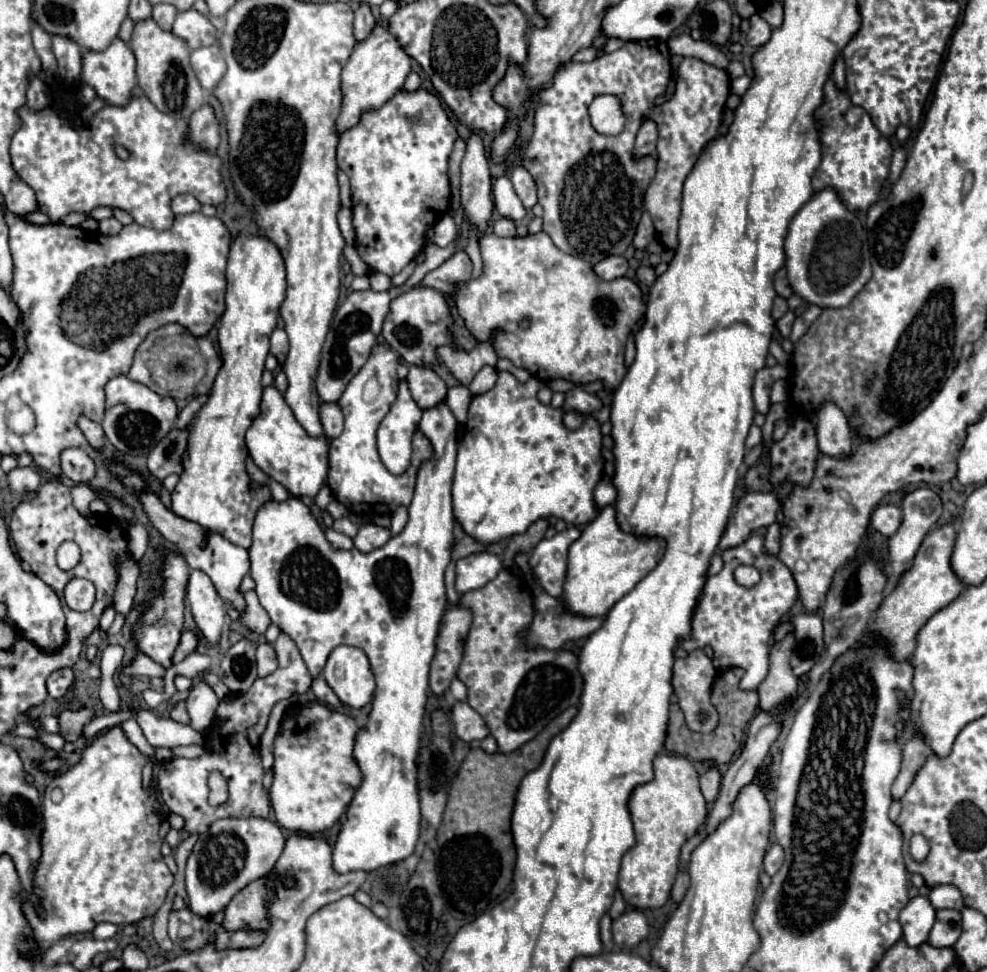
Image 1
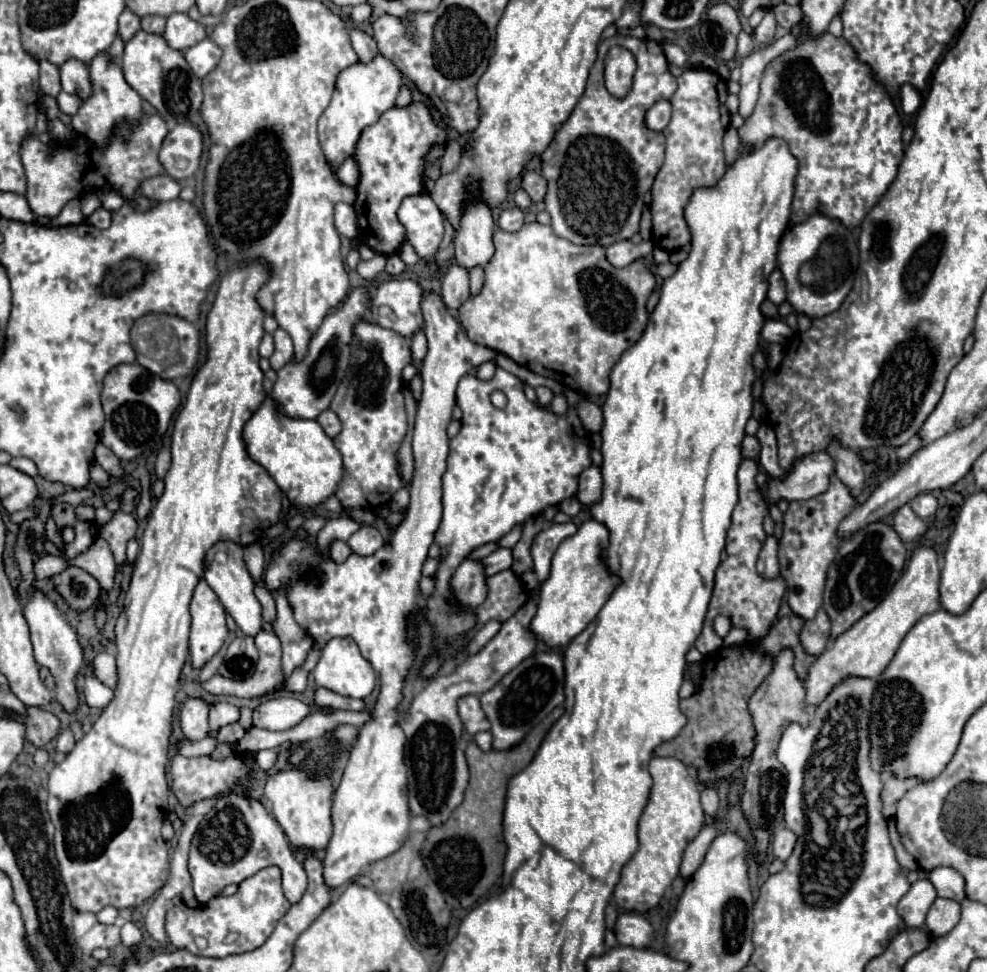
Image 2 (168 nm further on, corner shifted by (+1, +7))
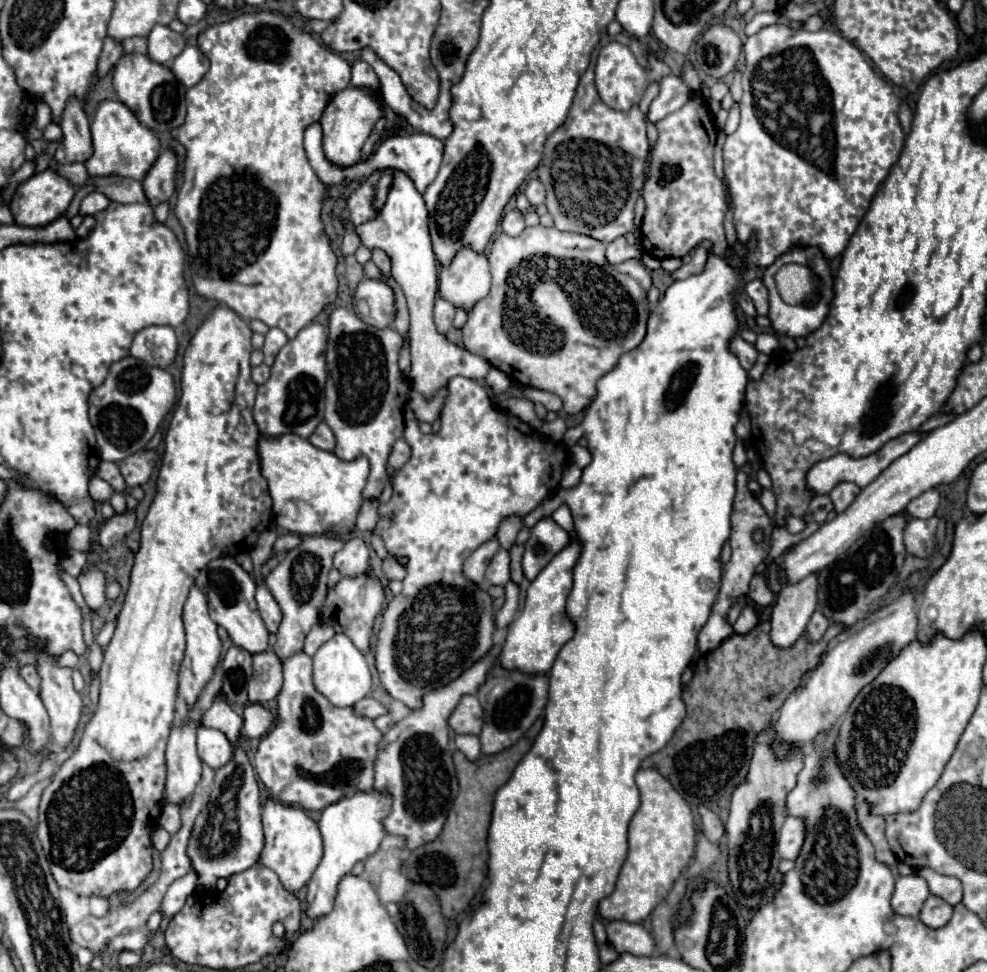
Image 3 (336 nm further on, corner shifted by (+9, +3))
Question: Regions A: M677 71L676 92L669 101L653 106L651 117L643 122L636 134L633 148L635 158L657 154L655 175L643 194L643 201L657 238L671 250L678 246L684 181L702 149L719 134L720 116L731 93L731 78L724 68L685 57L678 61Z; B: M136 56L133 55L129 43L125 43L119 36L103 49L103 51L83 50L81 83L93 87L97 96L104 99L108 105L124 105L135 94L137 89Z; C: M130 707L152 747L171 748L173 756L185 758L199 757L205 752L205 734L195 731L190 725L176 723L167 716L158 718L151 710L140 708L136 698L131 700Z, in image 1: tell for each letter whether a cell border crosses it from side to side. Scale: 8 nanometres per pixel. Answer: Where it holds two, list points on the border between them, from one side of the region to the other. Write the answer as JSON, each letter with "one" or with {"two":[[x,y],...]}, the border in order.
{"A":{"two":[[651,116],[658,132],[655,144],[656,152]]},"B":"one","C":{"two":[[203,746],[200,744],[187,744],[171,748]]}}

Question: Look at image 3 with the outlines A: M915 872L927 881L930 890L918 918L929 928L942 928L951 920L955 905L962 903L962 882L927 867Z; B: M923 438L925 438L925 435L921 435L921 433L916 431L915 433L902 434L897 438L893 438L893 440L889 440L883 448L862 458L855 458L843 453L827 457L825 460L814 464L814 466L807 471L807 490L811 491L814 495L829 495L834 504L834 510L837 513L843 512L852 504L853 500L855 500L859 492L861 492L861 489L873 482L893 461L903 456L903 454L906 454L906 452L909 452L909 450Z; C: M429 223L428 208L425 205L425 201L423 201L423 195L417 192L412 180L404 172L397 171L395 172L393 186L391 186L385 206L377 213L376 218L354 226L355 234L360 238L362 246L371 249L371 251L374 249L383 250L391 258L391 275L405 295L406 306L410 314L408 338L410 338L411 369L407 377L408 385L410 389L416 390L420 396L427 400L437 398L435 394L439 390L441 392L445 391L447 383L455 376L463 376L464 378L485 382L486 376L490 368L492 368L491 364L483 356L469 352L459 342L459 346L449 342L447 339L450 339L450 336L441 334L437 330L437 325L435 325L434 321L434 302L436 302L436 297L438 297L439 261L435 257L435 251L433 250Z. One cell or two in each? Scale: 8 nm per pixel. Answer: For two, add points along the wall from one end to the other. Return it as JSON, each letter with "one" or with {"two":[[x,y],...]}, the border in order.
{"A":{"two":[[930,895],[937,895],[954,906]]},"B":{"two":[[861,488],[856,483],[843,480],[837,483],[828,494]]},"C":"one"}

